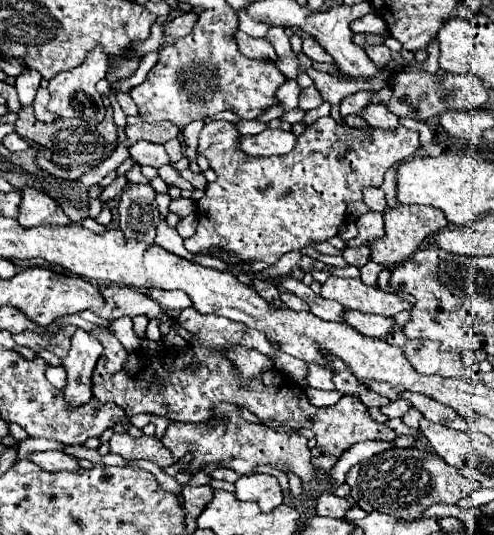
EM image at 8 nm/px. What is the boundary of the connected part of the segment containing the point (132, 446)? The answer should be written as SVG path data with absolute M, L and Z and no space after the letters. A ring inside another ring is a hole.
M123 425L113 427L113 437L109 439L109 451L115 455L121 455L125 461L147 459L157 463L159 467L169 467L177 461L159 439L147 437L147 435L133 439Z

